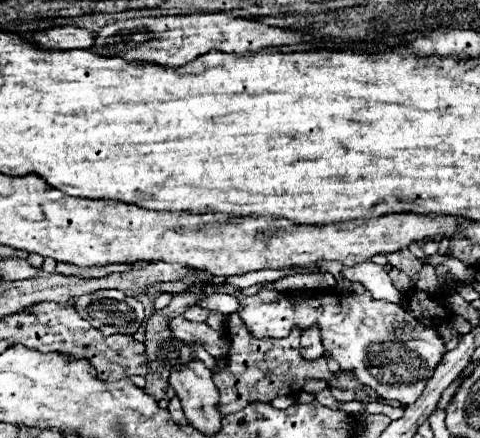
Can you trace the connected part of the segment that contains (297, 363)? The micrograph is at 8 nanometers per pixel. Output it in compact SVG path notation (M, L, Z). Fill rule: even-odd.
M231 313L227 317L227 335L229 335L229 353L225 357L227 365L223 371L215 373L215 385L219 389L219 405L217 409L221 415L227 415L231 411L239 411L239 407L245 407L253 401L273 401L277 395L295 395L303 389L307 381L313 379L325 379L329 381L329 387L333 389L365 389L363 383L355 379L353 371L337 371L331 373L327 369L325 357L319 359L303 359L299 353L299 337L301 329L295 327L287 337L283 339L257 339L253 337L245 323L241 321L239 313Z

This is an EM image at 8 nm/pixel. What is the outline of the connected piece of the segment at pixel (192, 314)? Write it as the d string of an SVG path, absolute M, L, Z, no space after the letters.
M193 305L193 307L189 307L187 311L185 311L185 317L187 319L191 319L191 321L205 321L207 317L209 317L209 309L205 309L205 307L199 307L199 305Z

